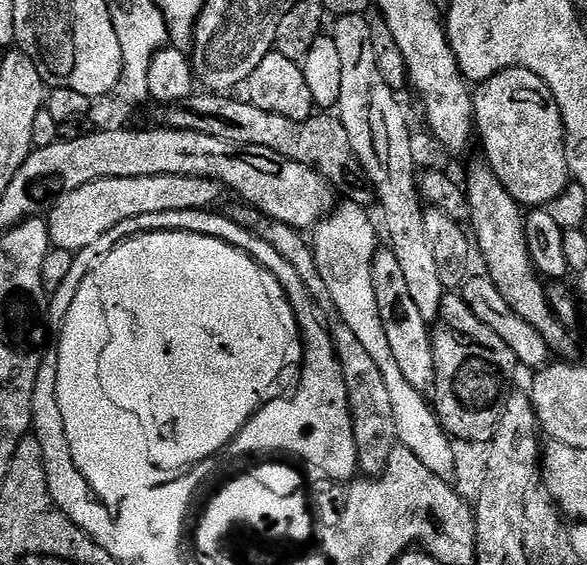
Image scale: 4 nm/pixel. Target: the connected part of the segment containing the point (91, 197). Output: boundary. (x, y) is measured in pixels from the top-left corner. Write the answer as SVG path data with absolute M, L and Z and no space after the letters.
M152 174L144 178L108 178L93 180L71 192L65 192L54 201L48 212L50 243L54 248L68 250L72 254L85 253L93 244L97 245L106 232L120 226L128 218L140 218L140 214L164 214L180 210L210 210L218 200L220 186L208 178L181 176L180 174Z

